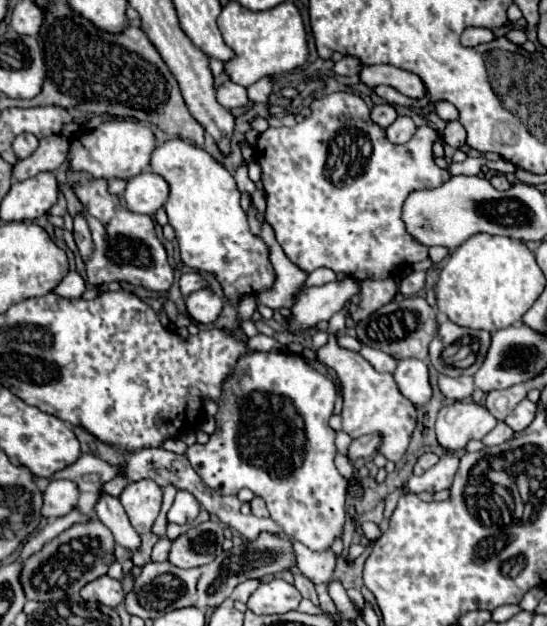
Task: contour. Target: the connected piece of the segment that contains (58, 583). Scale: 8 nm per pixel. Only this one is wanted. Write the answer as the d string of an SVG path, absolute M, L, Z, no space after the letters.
M91 517L87 523L71 525L55 539L51 539L41 551L25 559L19 581L23 585L27 599L53 601L65 597L67 593L77 593L85 583L105 575L113 561L115 561L113 533L97 517Z

